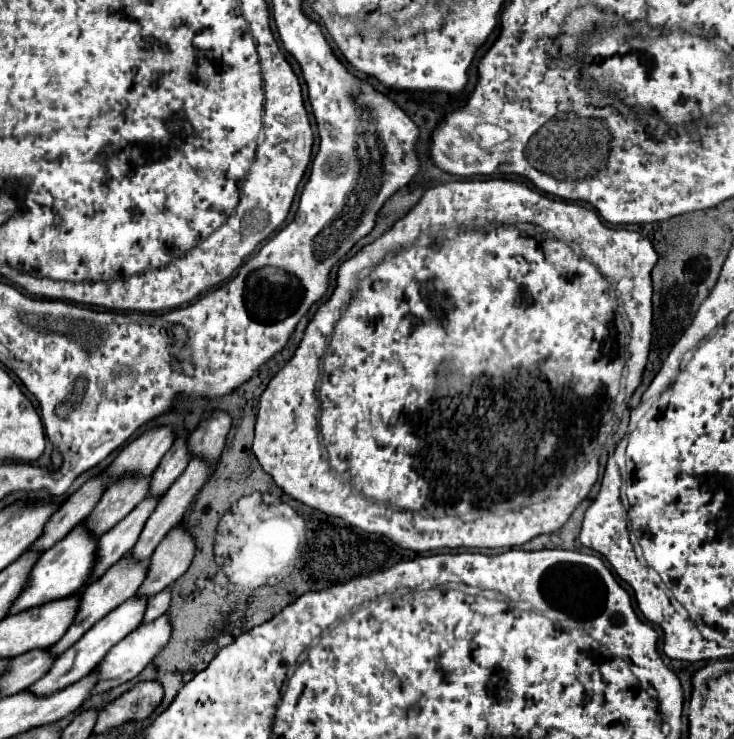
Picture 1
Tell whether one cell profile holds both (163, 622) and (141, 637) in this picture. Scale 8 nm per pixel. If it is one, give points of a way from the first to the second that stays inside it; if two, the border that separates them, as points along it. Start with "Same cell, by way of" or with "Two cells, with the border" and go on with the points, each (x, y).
Same cell, by way of (161, 624)

